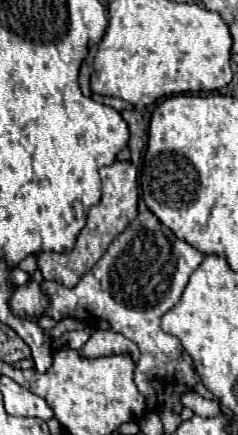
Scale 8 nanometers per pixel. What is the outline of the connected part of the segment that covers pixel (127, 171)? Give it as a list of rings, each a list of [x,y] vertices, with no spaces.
[[[115,161],[109,167],[99,169],[103,181],[103,197],[97,205],[93,205],[87,213],[87,225],[77,237],[75,247],[69,253],[39,253],[39,271],[43,273],[45,281],[57,281],[65,287],[75,287],[77,281],[103,257],[109,243],[125,231],[125,227],[137,217],[137,201],[139,201],[139,187],[137,187],[137,167],[127,161]]]

